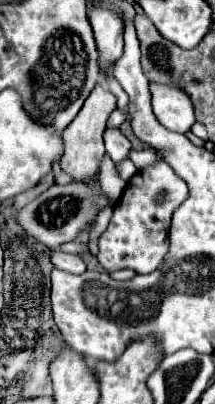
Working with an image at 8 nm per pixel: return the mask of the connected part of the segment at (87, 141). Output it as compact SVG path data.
M99 84L93 88L93 92L87 96L83 108L75 116L75 120L63 130L63 156L61 156L61 168L63 172L69 172L73 178L93 178L99 172L99 162L105 154L103 148L103 130L107 124L109 114L117 108L117 98L101 88Z

